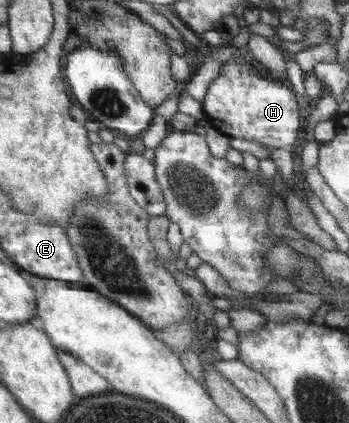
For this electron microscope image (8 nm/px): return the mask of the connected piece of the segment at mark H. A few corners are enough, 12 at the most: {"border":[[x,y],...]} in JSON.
{"border":[[222,63],[201,103],[232,138],[292,149],[298,100],[281,81]]}

